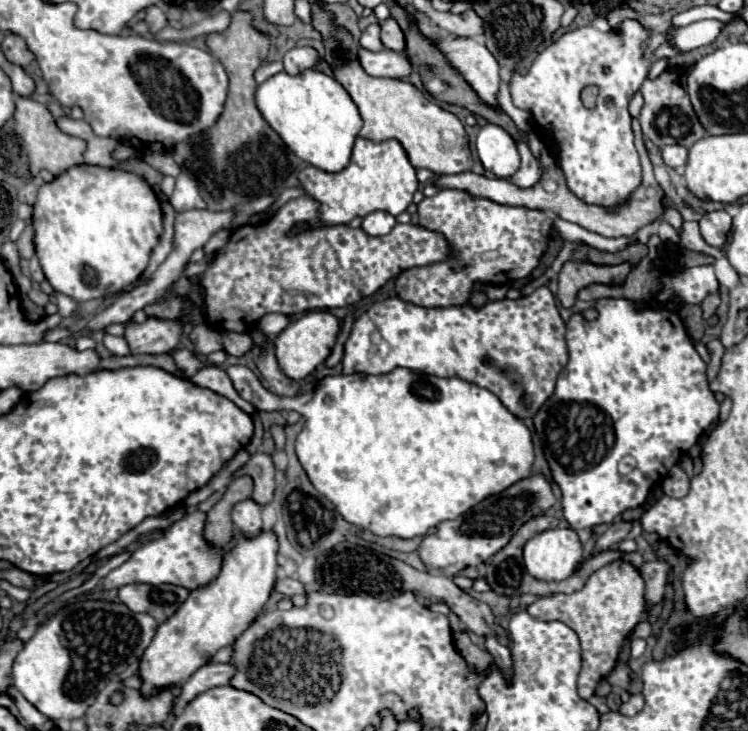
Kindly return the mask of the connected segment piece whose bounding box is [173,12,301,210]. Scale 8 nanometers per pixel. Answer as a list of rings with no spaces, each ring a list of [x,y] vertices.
[[[235,12],[233,20],[231,20],[231,24],[229,24],[229,28],[225,32],[207,36],[207,46],[209,46],[211,54],[223,64],[223,68],[225,68],[225,72],[229,76],[229,94],[227,94],[227,100],[225,100],[225,110],[223,110],[223,114],[219,116],[219,120],[215,122],[213,128],[209,128],[203,134],[195,136],[187,144],[185,142],[177,144],[173,148],[173,160],[179,164],[179,168],[185,174],[189,174],[197,182],[199,194],[205,200],[209,210],[231,210],[231,208],[235,208],[239,204],[251,202],[253,194],[255,194],[255,198],[259,198],[263,194],[273,192],[277,188],[277,184],[281,186],[283,180],[293,170],[297,170],[301,166],[301,160],[295,154],[289,152],[289,148],[283,144],[279,134],[273,132],[273,128],[263,120],[261,112],[255,106],[253,94],[255,94],[257,82],[255,82],[253,74],[255,74],[255,70],[259,66],[265,64],[267,50],[269,50],[269,36],[257,32],[251,26],[251,16],[247,12]]]

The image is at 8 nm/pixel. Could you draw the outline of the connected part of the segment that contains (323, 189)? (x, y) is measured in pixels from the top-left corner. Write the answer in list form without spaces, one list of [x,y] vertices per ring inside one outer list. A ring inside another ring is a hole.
[[[361,136],[355,140],[351,162],[341,172],[325,172],[315,166],[305,166],[299,172],[299,180],[305,192],[321,204],[321,222],[327,226],[349,224],[355,216],[367,216],[375,210],[385,210],[397,216],[407,210],[419,188],[415,166],[409,162],[401,142],[371,142]]]

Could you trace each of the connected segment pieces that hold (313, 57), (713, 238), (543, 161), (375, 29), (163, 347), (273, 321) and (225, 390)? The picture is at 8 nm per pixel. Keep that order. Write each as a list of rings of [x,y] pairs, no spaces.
[[[293,48],[285,54],[283,64],[287,74],[299,74],[307,68],[313,68],[313,64],[319,60],[319,54],[313,48]]]
[[[725,210],[705,212],[699,220],[699,228],[707,244],[723,248],[723,244],[727,242],[727,234],[731,230],[731,216]]]
[[[527,142],[517,144],[517,148],[519,148],[519,154],[521,154],[521,166],[519,166],[519,170],[511,176],[511,182],[517,184],[517,186],[521,186],[521,188],[527,188],[527,186],[533,186],[535,182],[539,182],[543,170],[545,170],[547,166],[551,166],[555,160],[553,160],[553,156],[551,156],[547,150],[541,152],[541,158],[537,160],[537,158],[531,154]]]
[[[369,24],[369,26],[365,28],[365,32],[361,34],[361,38],[359,38],[359,44],[361,44],[365,50],[373,50],[373,52],[381,50],[381,48],[383,48],[383,42],[381,42],[381,38],[379,38],[379,24]]]
[[[147,318],[143,324],[129,322],[123,338],[131,348],[131,354],[163,354],[177,348],[179,336],[181,326],[175,320]]]
[[[265,314],[259,322],[257,328],[265,332],[267,336],[277,336],[285,326],[289,324],[289,318],[285,314]]]
[[[211,364],[211,366],[203,366],[201,370],[195,372],[195,378],[191,376],[191,382],[195,382],[195,384],[201,386],[201,388],[209,388],[209,390],[213,390],[213,392],[229,398],[231,402],[235,402],[235,404],[237,404],[243,412],[247,412],[247,414],[253,414],[253,412],[255,412],[255,408],[237,394],[237,390],[233,388],[233,384],[231,384],[231,380],[227,378],[225,370],[219,368],[219,366],[213,366],[213,364]]]

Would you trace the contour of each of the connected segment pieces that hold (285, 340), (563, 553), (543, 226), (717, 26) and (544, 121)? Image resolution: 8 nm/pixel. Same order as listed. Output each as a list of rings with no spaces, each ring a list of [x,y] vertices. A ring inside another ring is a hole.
[[[327,310],[307,312],[301,318],[293,320],[277,338],[275,338],[275,354],[281,370],[295,380],[309,376],[325,358],[331,354],[331,348],[339,334],[339,320]]]
[[[553,528],[525,544],[525,566],[531,576],[545,582],[569,578],[583,560],[583,546],[573,528]]]
[[[445,188],[439,194],[425,198],[419,204],[419,224],[427,226],[431,230],[443,232],[455,252],[455,258],[443,260],[443,264],[433,266],[423,266],[423,268],[409,268],[399,274],[395,282],[395,290],[401,300],[419,304],[419,306],[461,306],[469,302],[469,294],[475,286],[475,282],[481,284],[507,284],[519,278],[527,278],[537,266],[539,260],[547,248],[547,242],[553,232],[553,218],[555,214],[547,214],[543,210],[531,210],[525,206],[507,206],[507,204],[497,204],[487,198],[477,198],[471,196],[465,190],[451,190]]]
[[[699,20],[683,28],[669,28],[669,42],[675,44],[681,52],[687,52],[711,44],[725,26],[727,24],[719,20]]]
[[[623,20],[619,28],[601,32],[593,26],[583,26],[563,34],[557,42],[547,46],[531,64],[527,74],[515,72],[509,90],[511,100],[517,108],[527,110],[533,116],[537,128],[549,132],[553,144],[553,152],[557,156],[557,164],[567,178],[569,190],[587,204],[597,206],[615,206],[623,202],[639,184],[641,184],[641,164],[637,150],[633,146],[633,130],[631,130],[631,116],[627,112],[627,104],[631,96],[641,88],[643,78],[651,68],[651,60],[645,58],[645,44],[649,40],[647,28],[641,26],[639,20]],[[589,84],[599,86],[597,106],[587,110],[581,102],[581,90]]]

